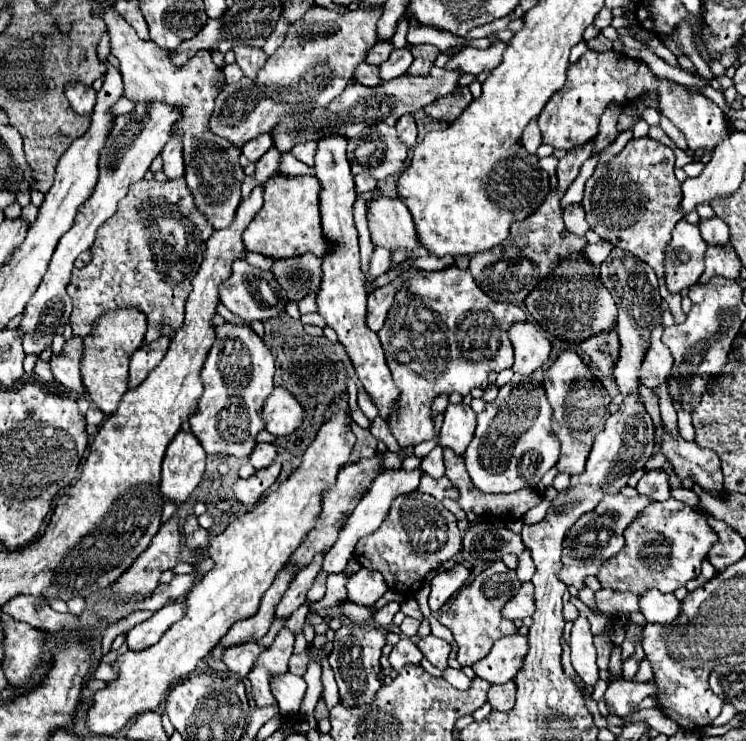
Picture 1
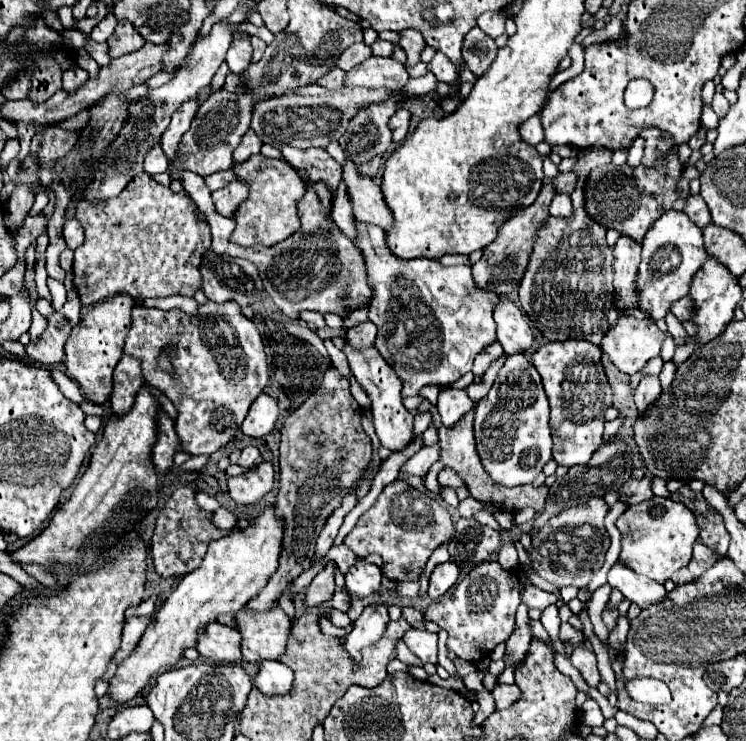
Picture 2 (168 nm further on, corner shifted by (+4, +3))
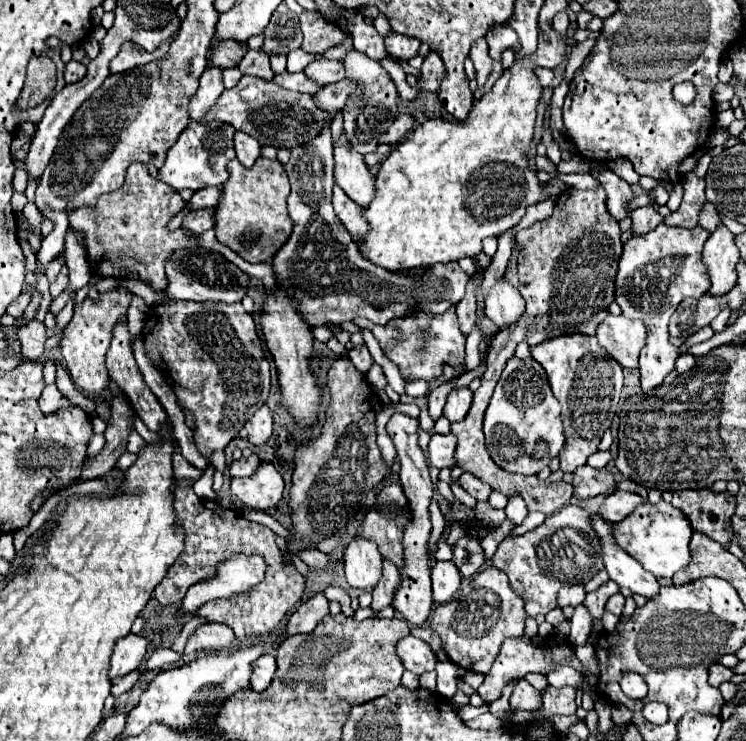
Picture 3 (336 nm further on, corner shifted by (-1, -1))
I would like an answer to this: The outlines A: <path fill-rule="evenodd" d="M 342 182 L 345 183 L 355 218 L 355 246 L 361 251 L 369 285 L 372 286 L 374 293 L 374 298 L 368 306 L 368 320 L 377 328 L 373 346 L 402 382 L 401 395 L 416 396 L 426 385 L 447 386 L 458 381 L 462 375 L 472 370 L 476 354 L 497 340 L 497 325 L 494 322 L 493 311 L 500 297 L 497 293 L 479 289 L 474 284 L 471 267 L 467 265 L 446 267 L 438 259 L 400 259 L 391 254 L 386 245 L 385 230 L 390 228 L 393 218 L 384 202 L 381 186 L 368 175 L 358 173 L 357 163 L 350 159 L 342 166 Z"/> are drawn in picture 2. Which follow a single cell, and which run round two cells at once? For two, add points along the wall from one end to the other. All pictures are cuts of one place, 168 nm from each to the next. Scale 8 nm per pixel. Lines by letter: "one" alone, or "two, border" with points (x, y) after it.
A: two, border (355, 220), (377, 224), (385, 229)

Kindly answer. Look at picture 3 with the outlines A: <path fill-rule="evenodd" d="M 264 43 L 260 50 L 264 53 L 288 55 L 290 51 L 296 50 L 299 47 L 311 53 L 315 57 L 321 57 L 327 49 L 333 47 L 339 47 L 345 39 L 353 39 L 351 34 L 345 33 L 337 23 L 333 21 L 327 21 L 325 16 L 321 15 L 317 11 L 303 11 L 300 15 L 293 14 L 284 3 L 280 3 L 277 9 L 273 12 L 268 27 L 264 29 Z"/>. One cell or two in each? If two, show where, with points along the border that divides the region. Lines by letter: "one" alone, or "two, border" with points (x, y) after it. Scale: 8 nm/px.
A: two, border (299, 16), (298, 23), (302, 32), (300, 46)

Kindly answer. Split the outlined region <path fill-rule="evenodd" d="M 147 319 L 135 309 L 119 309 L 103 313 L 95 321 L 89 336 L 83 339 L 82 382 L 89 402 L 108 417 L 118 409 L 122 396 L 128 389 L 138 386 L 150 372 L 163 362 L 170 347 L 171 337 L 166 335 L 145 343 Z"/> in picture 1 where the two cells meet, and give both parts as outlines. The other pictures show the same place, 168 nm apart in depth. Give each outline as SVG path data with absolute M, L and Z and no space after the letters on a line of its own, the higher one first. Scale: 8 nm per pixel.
M119 309L103 313L95 321L89 336L83 339L82 382L89 402L108 417L118 409L122 396L129 389L129 365L132 354L145 343L147 319L135 309Z
M163 335L154 342L143 343L143 346L132 354L129 365L129 389L138 386L158 364L163 362L170 342L171 337Z

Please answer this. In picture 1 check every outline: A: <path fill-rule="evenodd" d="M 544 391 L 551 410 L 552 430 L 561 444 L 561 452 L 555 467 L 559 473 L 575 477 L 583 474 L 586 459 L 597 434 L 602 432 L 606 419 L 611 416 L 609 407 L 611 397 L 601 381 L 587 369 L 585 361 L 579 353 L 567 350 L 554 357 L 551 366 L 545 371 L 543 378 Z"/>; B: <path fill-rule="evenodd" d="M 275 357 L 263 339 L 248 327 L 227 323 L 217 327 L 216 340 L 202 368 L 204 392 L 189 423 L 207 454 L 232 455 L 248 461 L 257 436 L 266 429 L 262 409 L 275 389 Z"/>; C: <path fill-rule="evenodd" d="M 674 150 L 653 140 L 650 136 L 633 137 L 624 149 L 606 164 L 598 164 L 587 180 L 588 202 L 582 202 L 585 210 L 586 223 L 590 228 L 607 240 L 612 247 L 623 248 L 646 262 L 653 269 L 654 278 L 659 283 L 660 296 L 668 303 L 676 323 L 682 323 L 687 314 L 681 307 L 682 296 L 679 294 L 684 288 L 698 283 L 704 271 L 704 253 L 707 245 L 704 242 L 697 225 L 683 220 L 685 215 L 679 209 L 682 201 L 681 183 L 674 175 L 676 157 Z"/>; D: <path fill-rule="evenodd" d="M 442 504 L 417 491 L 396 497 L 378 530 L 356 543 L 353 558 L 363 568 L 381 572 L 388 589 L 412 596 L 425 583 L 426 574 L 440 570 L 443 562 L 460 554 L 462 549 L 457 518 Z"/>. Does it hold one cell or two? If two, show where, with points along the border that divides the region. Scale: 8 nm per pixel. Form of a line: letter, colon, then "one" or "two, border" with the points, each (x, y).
A: one
B: one
C: two, border (682, 219), (673, 226), (670, 239), (664, 251), (665, 285), (672, 292), (678, 293)
D: one

